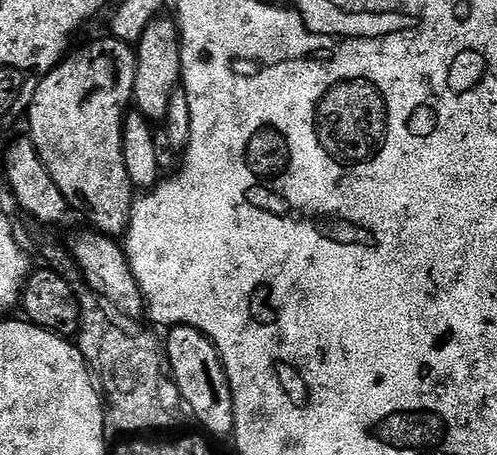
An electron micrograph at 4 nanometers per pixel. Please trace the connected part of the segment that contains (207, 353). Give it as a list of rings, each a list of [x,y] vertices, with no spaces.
[[[171,326],[167,334],[170,335],[165,335],[164,345],[170,361],[170,373],[174,376],[174,383],[180,388],[180,396],[189,413],[208,433],[215,434],[218,438],[229,439],[234,432],[234,397],[218,350],[210,343],[209,336],[202,334],[195,326]]]

